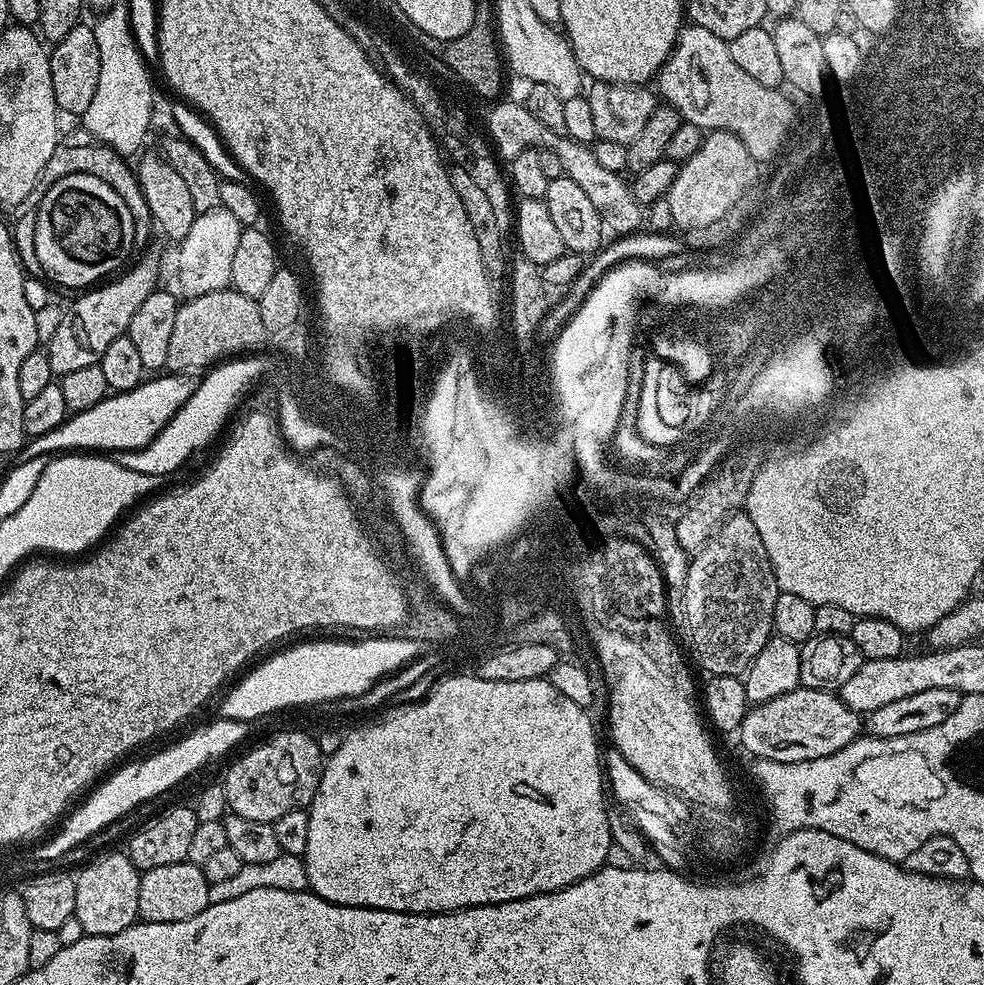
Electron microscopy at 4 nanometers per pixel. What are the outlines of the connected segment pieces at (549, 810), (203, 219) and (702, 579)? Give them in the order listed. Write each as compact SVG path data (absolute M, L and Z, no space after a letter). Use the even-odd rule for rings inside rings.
M463 674L463 675L464 675L464 676L452 676L452 677L450 677L450 678L449 678L449 680L444 680L444 681L442 681L442 682L441 682L441 684L440 684L440 685L438 685L438 686L437 686L437 688L436 688L436 689L434 689L434 690L433 690L433 692L432 692L432 693L430 693L430 694L429 694L429 696L428 696L428 697L426 697L426 698L425 698L425 700L420 700L420 701L418 701L418 702L417 702L417 704L408 704L408 705L406 705L406 706L405 706L405 708L396 708L396 709L394 709L394 710L393 710L393 712L388 712L388 713L386 713L386 714L385 714L385 716L384 716L384 717L382 717L382 718L381 718L381 720L376 720L376 721L374 721L374 722L373 722L373 724L364 724L364 725L362 725L362 726L361 726L361 728L356 728L356 729L354 729L354 730L353 730L353 732L352 732L352 733L350 733L350 734L349 734L349 736L347 736L347 735L345 735L345 736L344 736L344 737L343 737L343 739L341 739L341 741L340 741L340 745L339 745L339 746L338 746L338 750L334 750L334 754L333 754L333 755L332 755L332 756L329 756L329 757L327 757L327 759L325 759L325 762L324 762L324 767L323 767L323 769L322 769L322 771L321 771L321 773L320 773L320 781L319 781L319 782L318 782L318 790L317 790L317 791L316 791L316 793L315 793L315 794L314 794L314 798L313 798L313 799L312 799L312 803L311 803L311 804L309 804L309 805L308 805L308 807L307 807L307 809L306 809L306 811L307 811L307 813L308 813L308 821L309 821L309 822L310 822L310 835L308 835L308 837L306 837L306 850L305 850L305 851L304 851L304 854L303 854L303 857L302 857L302 859L303 859L303 861L304 861L304 865L305 865L305 866L306 866L306 878L307 878L307 879L308 879L308 887L309 887L309 889L311 889L311 891L313 891L313 892L315 892L315 893L316 893L316 895L318 895L318 896L321 896L321 897L322 897L322 898L323 898L323 899L324 899L324 900L325 900L325 901L326 901L326 902L334 902L334 903L335 903L335 904L337 904L337 905L338 905L338 906L350 906L350 907L351 907L351 908L377 908L377 909L378 909L378 910L390 910L390 911L391 911L391 912L418 912L418 913L421 913L421 914L435 914L435 913L438 913L438 912L456 912L456 911L458 911L458 910L459 910L459 908L473 908L473 907L474 907L474 906L482 906L482 905L483 905L483 904L501 904L501 903L502 903L502 902L514 902L514 901L515 901L515 900L521 900L521 899L522 899L522 898L526 898L526 897L527 897L527 896L537 896L537 895L538 895L538 894L542 894L542 893L543 893L543 892L557 892L557 891L558 891L558 890L562 890L562 889L563 889L563 888L565 888L565 887L566 887L566 886L570 886L570 885L571 885L571 884L573 884L573 883L574 883L574 882L578 882L578 881L579 881L579 880L581 880L581 879L582 879L582 878L586 878L586 877L587 877L587 876L589 876L589 875L590 875L590 874L594 874L594 873L595 873L595 872L596 872L596 871L598 871L598 870L599 870L599 868L602 868L602 867L605 867L605 865L607 865L607 864L608 864L608 863L609 863L609 858L608 858L608 851L609 851L609 850L610 850L610 846L611 846L611 845L612 845L612 844L613 844L613 841L612 841L612 836L611 836L611 828L610 828L610 822L609 822L609 820L608 820L608 819L609 819L609 815L610 815L610 808L607 808L607 806L606 806L606 805L604 805L604 794L605 794L605 798L606 798L606 788L605 788L605 792L604 792L604 772L603 772L603 770L602 770L602 769L600 769L600 748L599 748L599 746L598 746L598 745L596 745L596 732L595 732L595 730L594 730L594 729L592 729L592 720L591 720L591 718L590 718L590 717L588 717L588 715L589 715L589 713L588 713L588 712L587 712L587 711L585 711L585 709L583 709L583 708L580 708L580 707L578 707L578 705L576 705L576 704L575 704L575 703L574 703L574 702L570 702L570 698L566 698L566 694L558 694L558 690L554 690L554 686L553 686L553 685L552 685L552 684L549 684L549 683L548 683L548 681L547 681L547 679L543 679L543 680L527 680L527 681L526 681L526 682L490 682L490 681L489 681L489 680L484 680L484 679L482 679L482 678L481 678L481 677L476 677L476 676L474 676L474 675L473 675L473 674Z
M218 207L197 214L194 226L190 226L190 234L179 241L180 253L176 256L176 280L180 283L179 291L184 291L185 297L223 292L231 285L230 269L234 263L241 231L242 225L238 218L234 218L234 214L230 214L230 210L225 208Z
M732 520L719 538L710 536L705 541L688 562L682 617L692 656L704 674L740 676L747 672L758 650L774 634L774 602L780 592L766 548L748 520Z

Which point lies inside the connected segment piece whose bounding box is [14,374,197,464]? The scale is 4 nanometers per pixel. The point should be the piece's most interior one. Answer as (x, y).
(125, 420)

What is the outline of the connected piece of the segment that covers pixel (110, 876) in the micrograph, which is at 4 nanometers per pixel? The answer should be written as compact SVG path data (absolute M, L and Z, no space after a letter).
M123 851L92 860L75 873L74 910L86 936L113 936L138 920L138 886L141 871Z

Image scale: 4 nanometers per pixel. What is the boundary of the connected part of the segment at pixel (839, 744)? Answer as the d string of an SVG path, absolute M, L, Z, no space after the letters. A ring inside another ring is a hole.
M799 687L790 694L751 705L746 718L742 718L738 739L756 760L810 762L850 746L850 742L854 742L861 732L861 713L850 710L850 706L846 706L835 691Z

